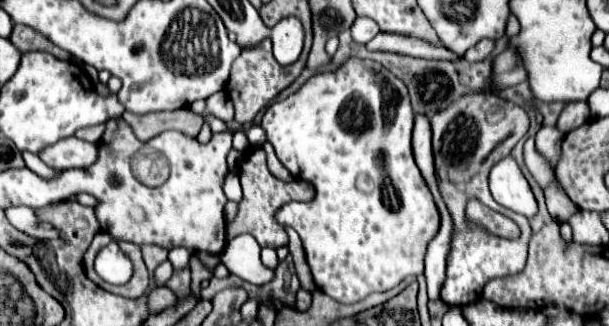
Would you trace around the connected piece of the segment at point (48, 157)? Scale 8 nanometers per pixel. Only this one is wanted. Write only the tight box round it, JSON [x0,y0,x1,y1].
[37,137,95,171]

